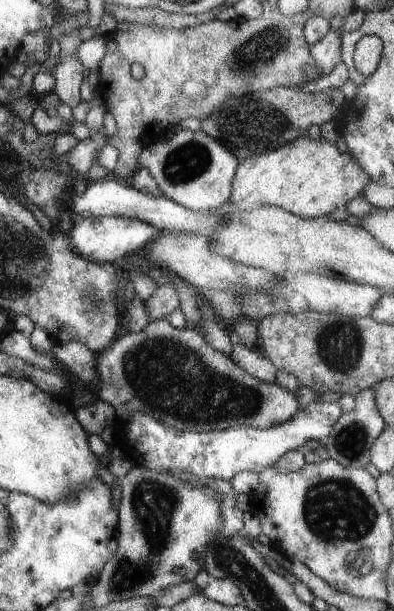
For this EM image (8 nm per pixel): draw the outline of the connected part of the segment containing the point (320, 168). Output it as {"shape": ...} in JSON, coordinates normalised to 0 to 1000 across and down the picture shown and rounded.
{"shape":[[[777,221],[607,265],[584,296],[576,336],[609,345],[690,337],[764,357],[799,357],[916,319],[934,296],[888,249],[858,247],[853,236],[817,223],[792,227]]]}

